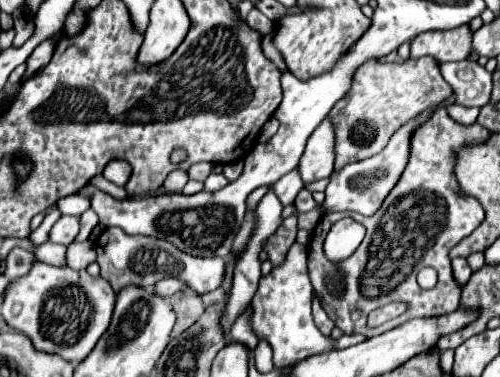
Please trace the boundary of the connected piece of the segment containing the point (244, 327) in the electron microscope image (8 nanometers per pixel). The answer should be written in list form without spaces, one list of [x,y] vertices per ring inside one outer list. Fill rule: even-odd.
[[[251,305],[247,307],[245,312],[239,316],[231,329],[231,336],[249,346],[251,350],[255,348],[258,344],[258,339],[253,333],[250,326],[250,315],[252,312]]]

